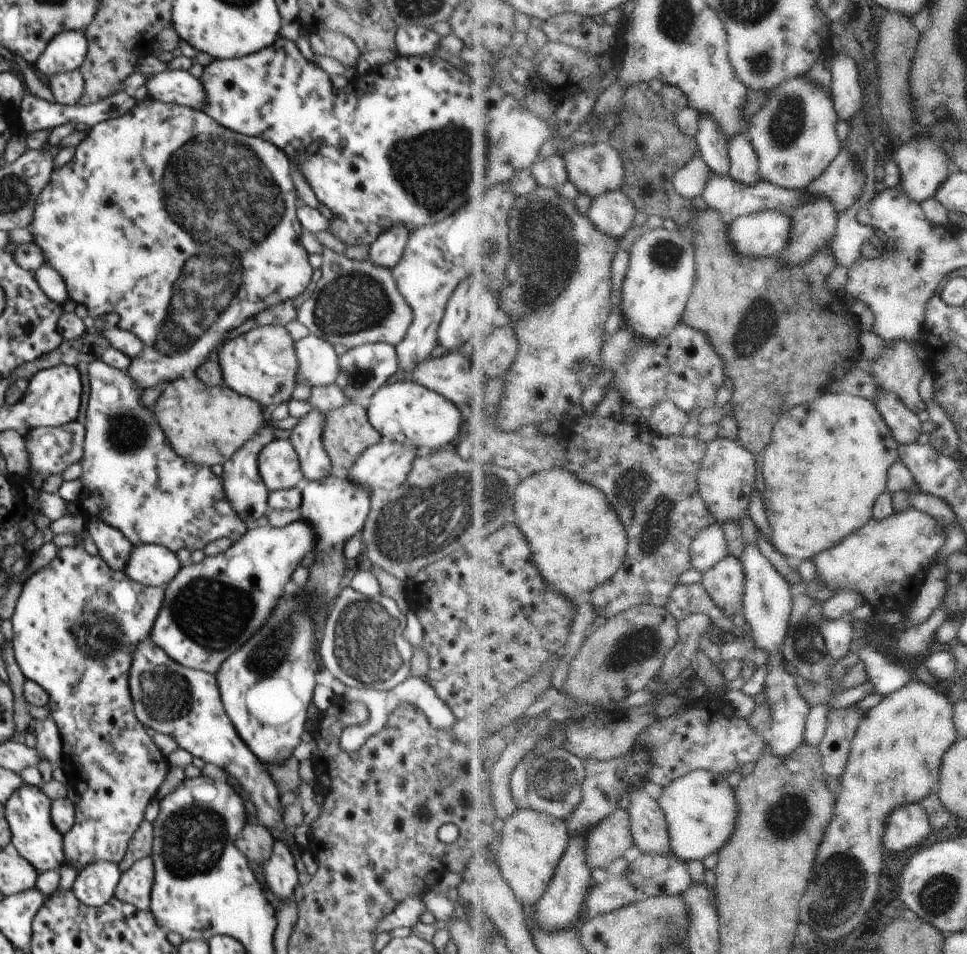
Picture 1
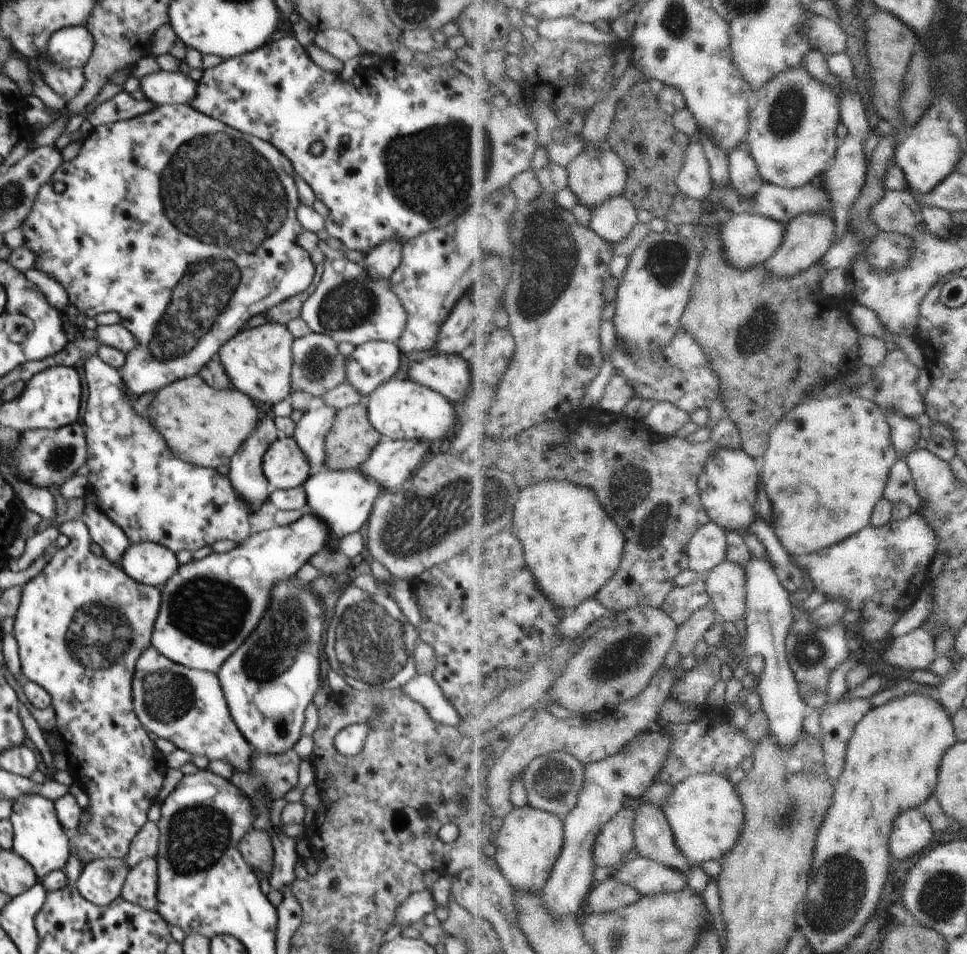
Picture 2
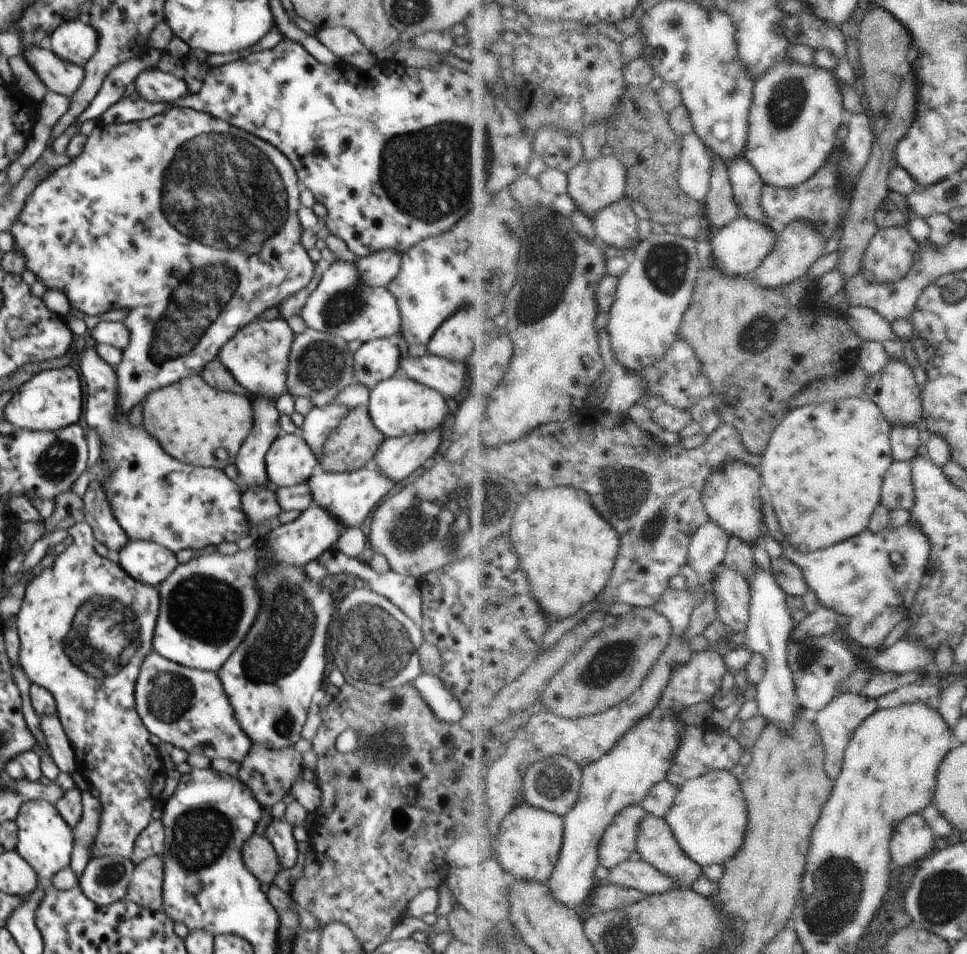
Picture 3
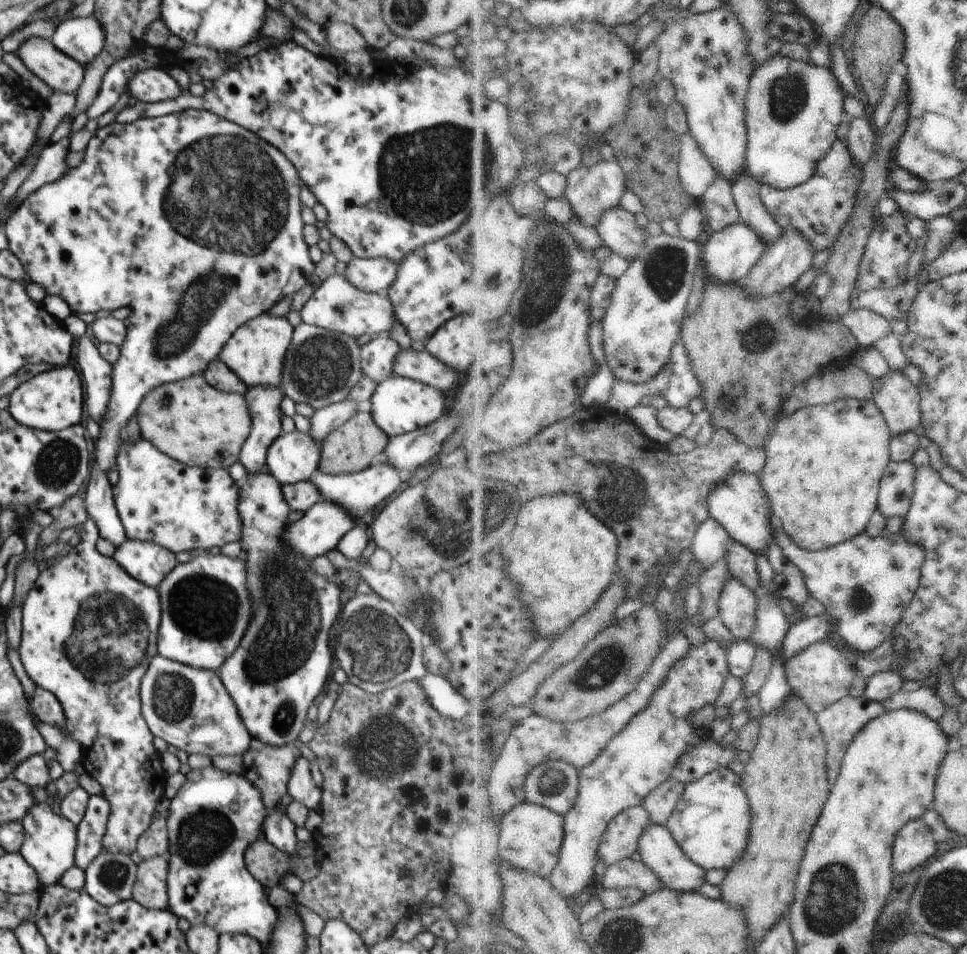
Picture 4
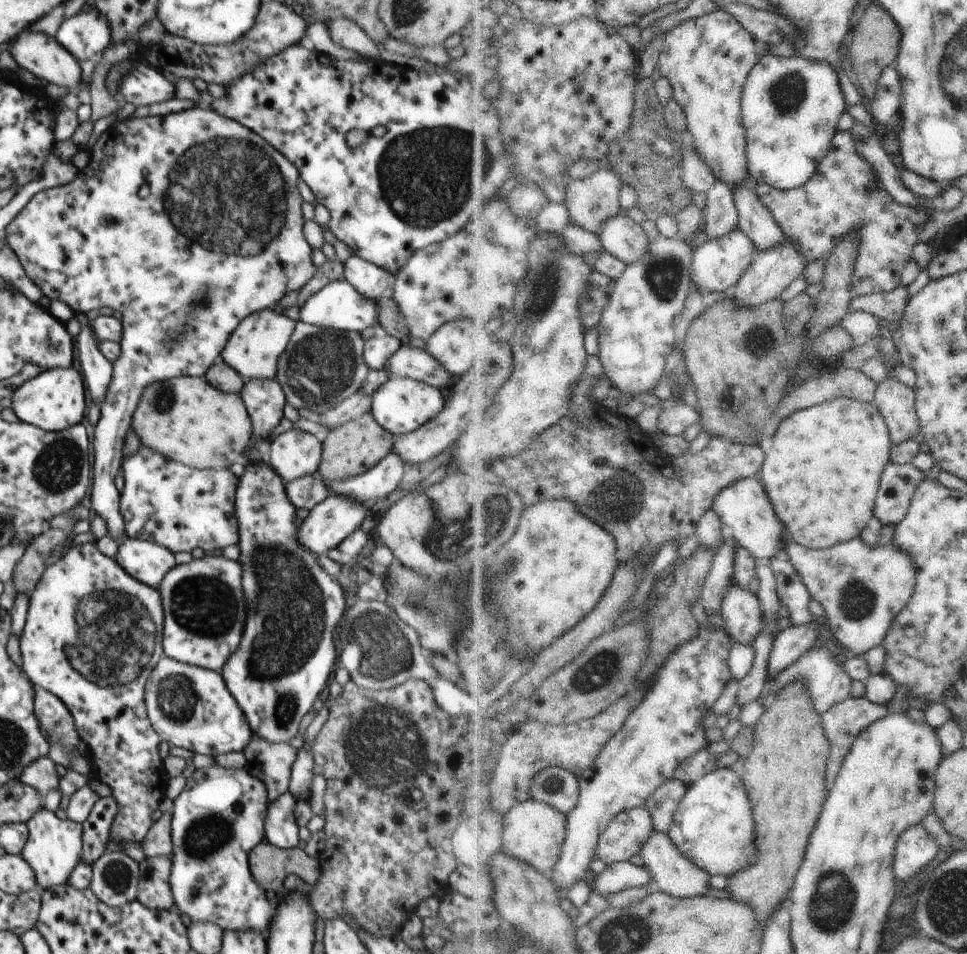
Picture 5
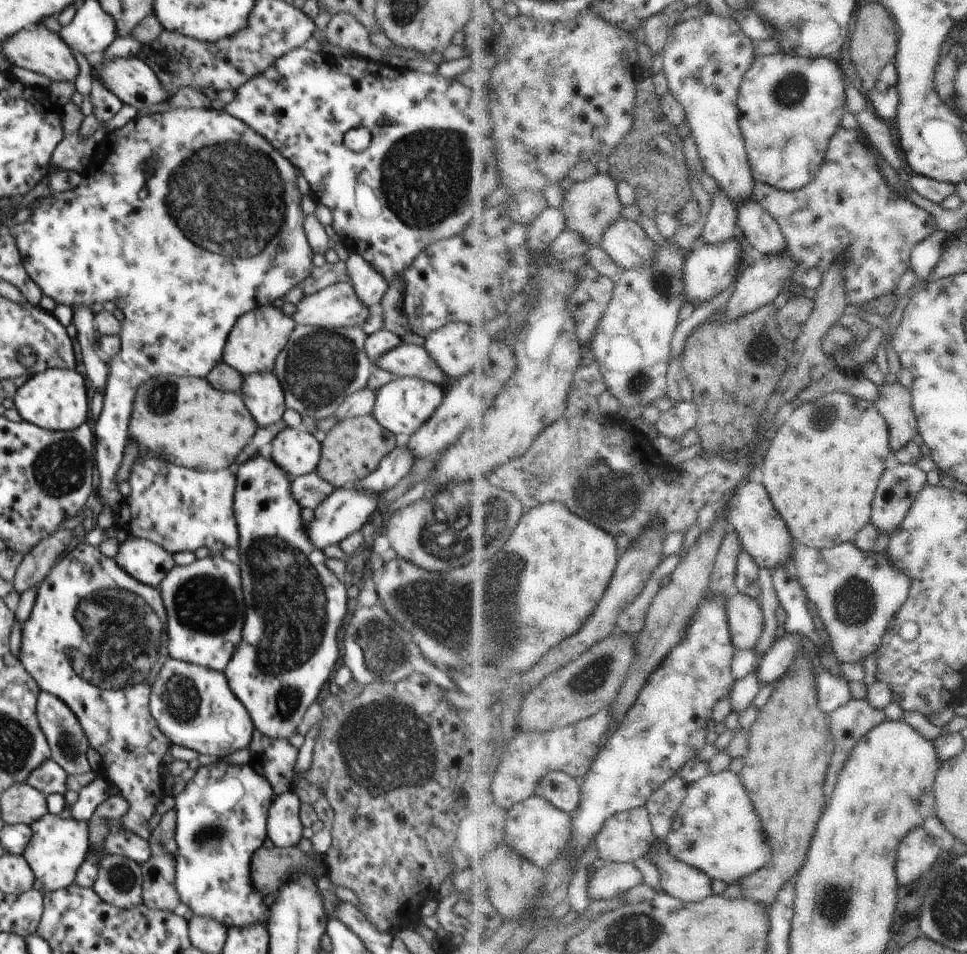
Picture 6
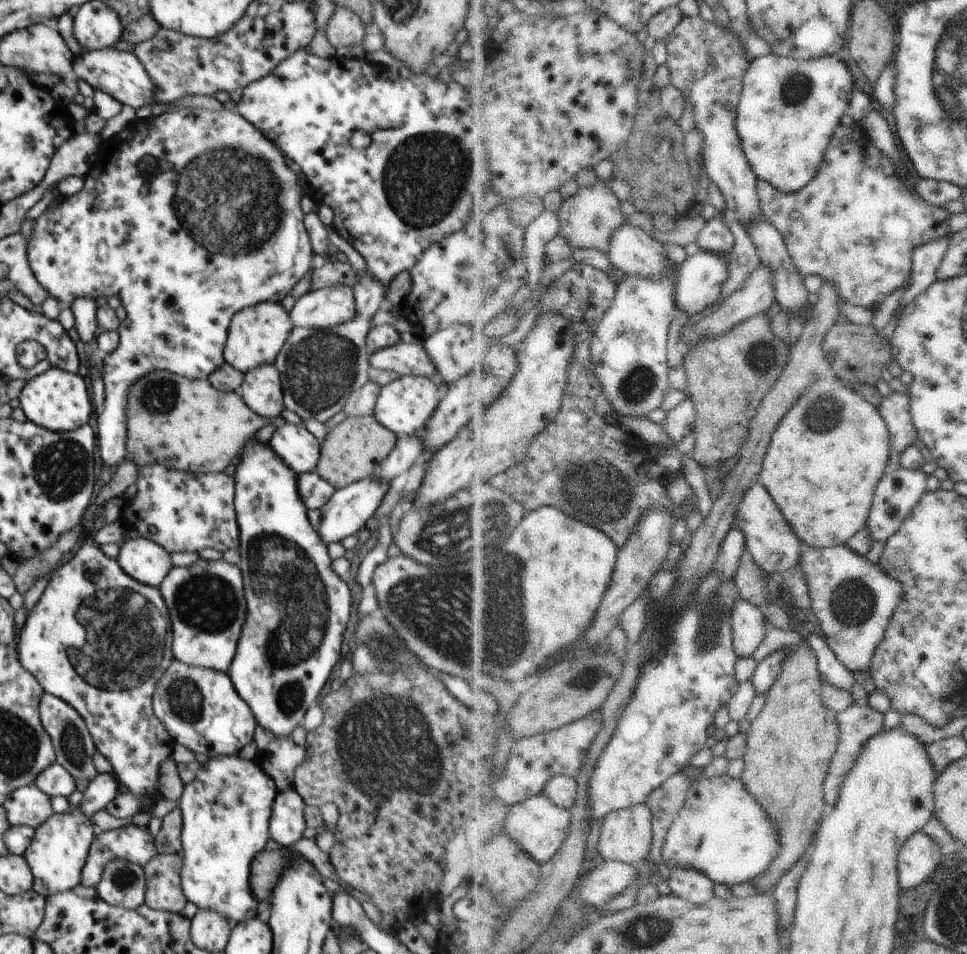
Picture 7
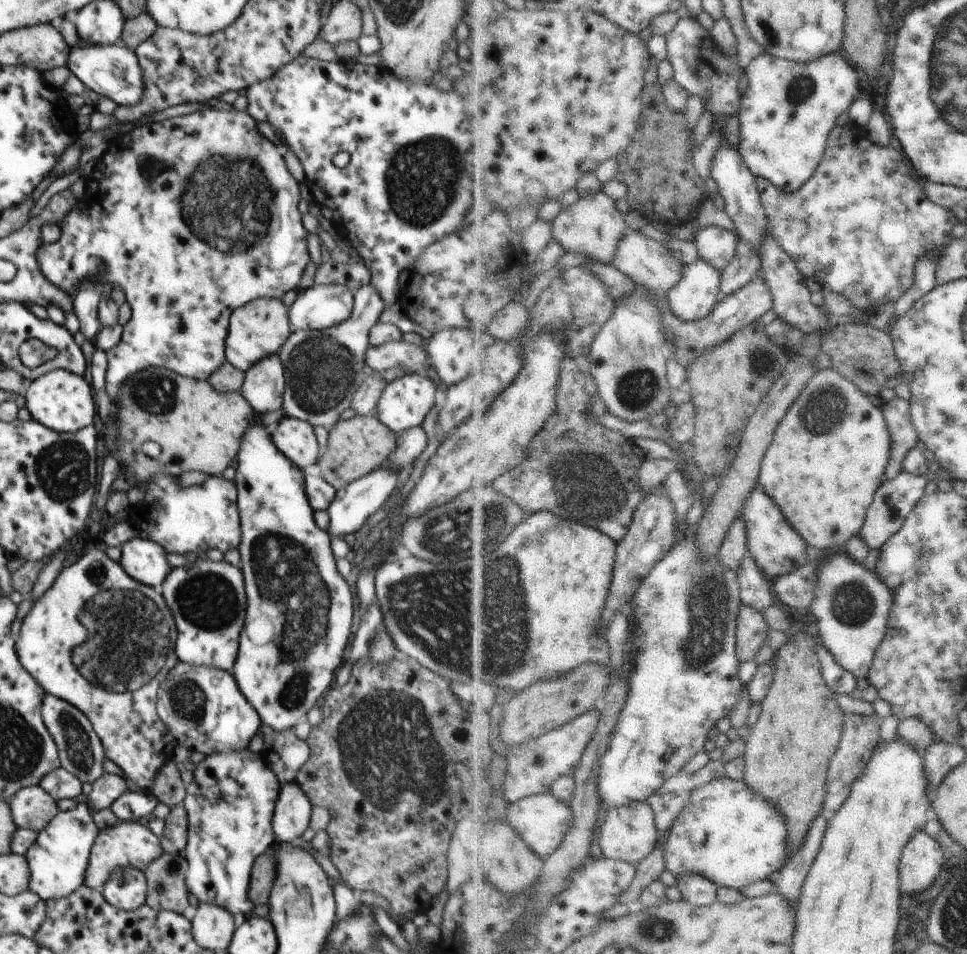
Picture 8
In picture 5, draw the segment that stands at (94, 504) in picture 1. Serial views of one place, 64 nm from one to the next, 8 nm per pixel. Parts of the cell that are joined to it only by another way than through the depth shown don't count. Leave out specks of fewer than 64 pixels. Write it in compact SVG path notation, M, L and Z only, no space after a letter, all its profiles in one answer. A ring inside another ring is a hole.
M76 314L78 322L82 324L82 332L78 334L76 342L78 343L78 358L84 384L90 392L92 404L102 406L104 398L108 394L110 386L113 364L110 363L100 352L98 341L91 328L91 322L82 314ZM140 447L132 457L123 456L124 490L120 492L119 510L126 522L125 535L130 539L141 539L160 544L174 555L201 548L207 554L239 542L238 520L236 520L236 490L239 478L230 469L197 470L169 460L150 448Z

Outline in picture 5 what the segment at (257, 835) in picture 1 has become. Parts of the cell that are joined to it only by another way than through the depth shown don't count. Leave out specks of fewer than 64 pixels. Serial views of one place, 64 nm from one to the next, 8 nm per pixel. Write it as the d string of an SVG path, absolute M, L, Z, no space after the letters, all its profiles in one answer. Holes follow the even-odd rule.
M265 841L248 852L248 866L265 892L282 893L284 879L290 874L314 887L321 874L319 859L311 858L302 848L284 850Z

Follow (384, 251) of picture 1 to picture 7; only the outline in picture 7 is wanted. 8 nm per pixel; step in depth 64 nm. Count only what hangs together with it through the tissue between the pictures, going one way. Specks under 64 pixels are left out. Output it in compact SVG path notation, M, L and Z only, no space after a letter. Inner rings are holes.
M331 230L330 241L348 257L361 279L354 286L356 316L347 323L329 330L294 327L285 340L274 364L280 371L285 408L300 416L303 422L316 419L323 425L343 410L349 396L369 380L370 352L367 350L367 334L374 314L386 307L386 288L367 272L363 256L336 230Z

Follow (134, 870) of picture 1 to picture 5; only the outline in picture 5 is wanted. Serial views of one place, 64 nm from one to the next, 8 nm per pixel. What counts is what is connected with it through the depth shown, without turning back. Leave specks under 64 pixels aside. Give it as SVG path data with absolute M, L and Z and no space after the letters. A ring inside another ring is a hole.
M170 856L145 858L139 863L140 879L136 901L154 911L169 911L174 906L170 892Z

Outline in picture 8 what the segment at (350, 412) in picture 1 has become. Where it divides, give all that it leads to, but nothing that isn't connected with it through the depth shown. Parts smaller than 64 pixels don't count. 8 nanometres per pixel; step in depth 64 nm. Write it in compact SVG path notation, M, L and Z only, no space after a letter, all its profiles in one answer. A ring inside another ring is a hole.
M357 414L353 419L338 421L329 429L327 448L324 456L317 462L322 478L336 490L346 487L348 483L386 464L396 448L397 437L377 416L365 417Z

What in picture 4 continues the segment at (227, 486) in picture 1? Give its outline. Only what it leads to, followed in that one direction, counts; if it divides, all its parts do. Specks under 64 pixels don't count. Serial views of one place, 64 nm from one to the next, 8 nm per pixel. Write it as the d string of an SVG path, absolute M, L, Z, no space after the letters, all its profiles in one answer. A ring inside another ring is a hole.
M248 388L244 395L248 402L252 418L251 432L240 450L239 462L246 470L247 476L258 476L266 472L268 448L282 432L283 412L280 404L284 400L281 388Z

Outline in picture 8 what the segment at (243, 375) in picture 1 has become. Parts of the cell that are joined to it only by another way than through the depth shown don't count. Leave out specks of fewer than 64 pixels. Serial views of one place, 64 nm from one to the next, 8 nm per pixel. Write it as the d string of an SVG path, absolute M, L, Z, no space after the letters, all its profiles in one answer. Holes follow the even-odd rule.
M260 297L237 308L229 318L228 334L225 338L225 360L237 369L246 372L256 361L278 353L293 330L288 308L282 299Z

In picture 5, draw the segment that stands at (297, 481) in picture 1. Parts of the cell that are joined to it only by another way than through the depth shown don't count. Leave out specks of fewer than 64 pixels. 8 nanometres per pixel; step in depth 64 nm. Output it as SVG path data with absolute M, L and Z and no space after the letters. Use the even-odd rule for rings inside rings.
M294 428L270 440L268 465L284 482L314 475L321 462L321 443L318 437Z

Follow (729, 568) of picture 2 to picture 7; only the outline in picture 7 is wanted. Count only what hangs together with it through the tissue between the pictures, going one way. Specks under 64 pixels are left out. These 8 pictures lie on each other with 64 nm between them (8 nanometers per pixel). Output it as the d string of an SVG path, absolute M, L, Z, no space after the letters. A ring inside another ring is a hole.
M742 598L735 606L733 627L735 645L741 658L755 656L770 631L764 609Z

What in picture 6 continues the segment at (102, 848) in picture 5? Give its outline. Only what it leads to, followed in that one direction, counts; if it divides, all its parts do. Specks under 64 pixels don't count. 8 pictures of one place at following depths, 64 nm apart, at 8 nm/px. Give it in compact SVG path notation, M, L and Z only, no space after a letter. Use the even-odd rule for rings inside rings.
M112 794L94 811L89 824L89 850L99 851L104 837L109 833L106 822L122 819L130 808L129 802L121 794Z

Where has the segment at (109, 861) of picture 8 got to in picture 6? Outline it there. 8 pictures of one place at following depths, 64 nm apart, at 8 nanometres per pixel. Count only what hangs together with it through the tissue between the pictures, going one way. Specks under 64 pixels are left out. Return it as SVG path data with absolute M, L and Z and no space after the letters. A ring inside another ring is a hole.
M113 827L104 837L99 851L88 851L87 859L80 865L75 882L84 888L93 888L96 882L99 864L106 855L122 855L132 859L139 865L145 863L151 856L149 840L132 831Z

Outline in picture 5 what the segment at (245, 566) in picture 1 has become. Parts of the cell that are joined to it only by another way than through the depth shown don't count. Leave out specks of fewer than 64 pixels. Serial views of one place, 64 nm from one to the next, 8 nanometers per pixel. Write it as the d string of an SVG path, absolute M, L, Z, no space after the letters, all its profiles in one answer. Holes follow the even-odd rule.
M329 495L323 502L316 504L315 508L312 508L300 525L298 525L298 532L296 532L296 540L306 548L306 550L314 556L320 557L326 552L338 547L340 542L352 534L354 530L363 527L362 522L366 518L366 512L370 506L364 506L352 498L346 498L346 496L334 496ZM206 554L188 564L176 565L164 576L158 590L164 614L161 641L166 657L221 673L226 660L239 648L247 616L246 598L242 594L242 574L243 569L239 561L229 560L223 555Z

